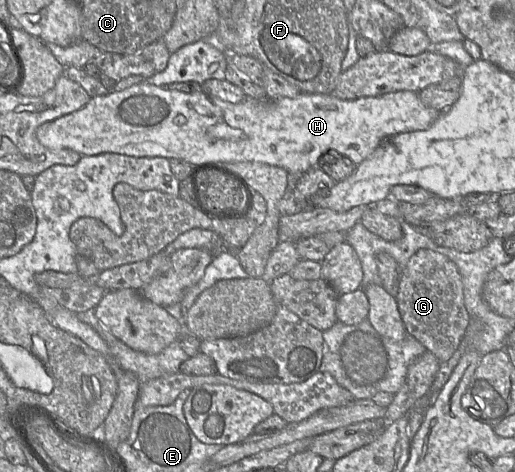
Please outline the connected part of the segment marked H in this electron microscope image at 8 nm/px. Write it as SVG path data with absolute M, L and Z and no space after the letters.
M143 81L142 83L131 86L123 91L115 92L113 94L105 96L92 97L90 98L89 102L81 109L59 117L55 120L41 124L36 129L36 137L38 141L47 148L70 149L82 156L115 153L133 157L164 157L168 160L184 160L194 168L201 164L258 162L281 167L287 170L288 174L291 177L297 179L309 171L311 168L316 167L321 157L329 151L337 151L341 155L351 159L355 165L358 165L367 159L385 140L390 139L391 137L400 133L425 130L429 128L442 113L436 109L424 105L419 97L419 93L415 91L399 91L371 97L361 97L355 100L339 99L337 97L334 97L332 94L302 93L299 96L293 98L282 97L278 99L269 99L265 97L261 99L254 99L247 97L243 101L233 104L222 101L214 96L205 94L202 91L187 94L178 91L172 91L165 87L167 86L158 87L149 84L146 81Z

